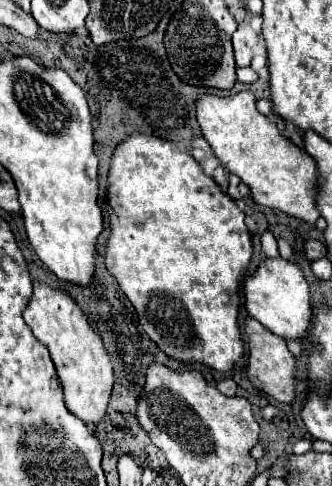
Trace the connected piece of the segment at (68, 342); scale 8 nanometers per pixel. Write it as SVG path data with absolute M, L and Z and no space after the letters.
M34 283L34 295L24 311L24 321L34 337L48 347L56 365L58 377L64 385L66 407L84 423L100 423L112 393L112 365L100 337L92 331L84 311L74 303L66 291L56 291L44 283Z

